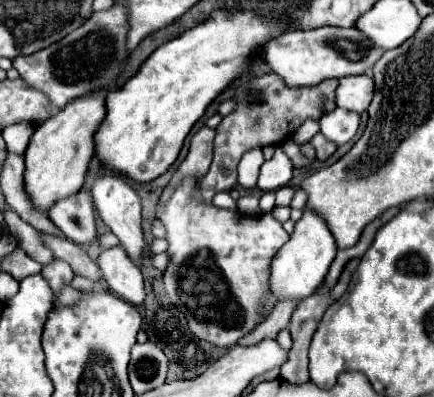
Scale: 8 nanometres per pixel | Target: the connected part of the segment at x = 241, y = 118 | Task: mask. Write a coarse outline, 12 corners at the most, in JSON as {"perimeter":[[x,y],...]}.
{"perimeter":[[337,80],[243,82],[217,126],[199,196],[229,192],[247,150],[281,144],[335,108]]}

